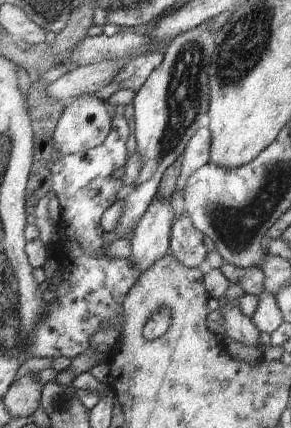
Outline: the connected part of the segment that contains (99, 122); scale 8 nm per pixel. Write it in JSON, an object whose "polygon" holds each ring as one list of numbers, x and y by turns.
{"polygon":[[94,94,68,100,51,135,54,149,63,156,99,146,112,129,112,119,112,110]]}

